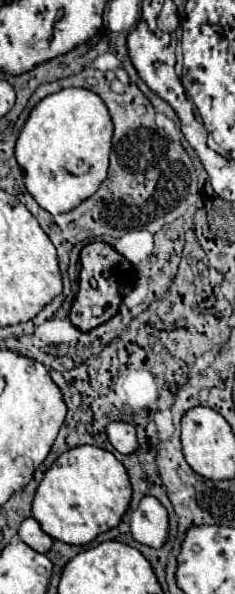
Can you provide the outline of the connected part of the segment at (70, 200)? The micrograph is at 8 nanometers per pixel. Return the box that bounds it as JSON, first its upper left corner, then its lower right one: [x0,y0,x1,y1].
[16,89,112,215]

